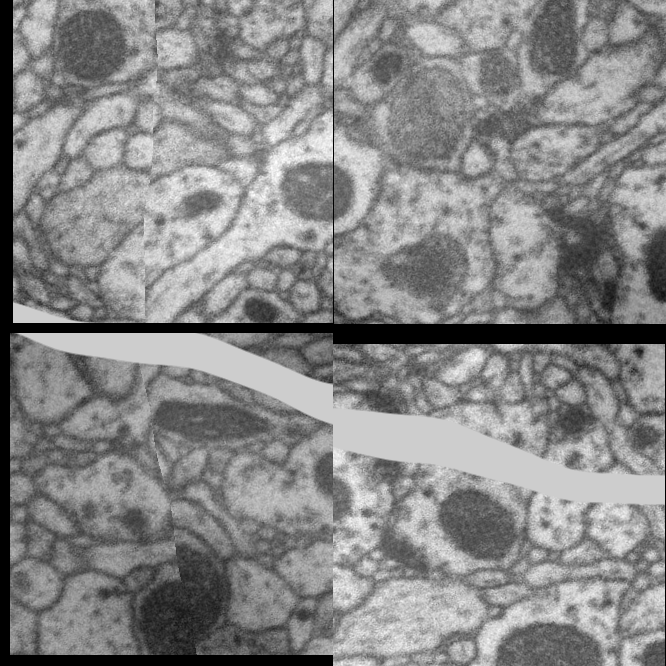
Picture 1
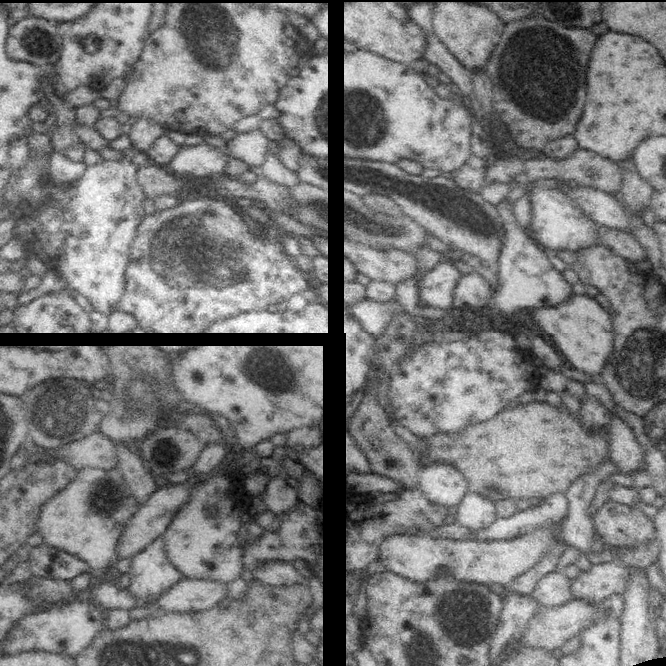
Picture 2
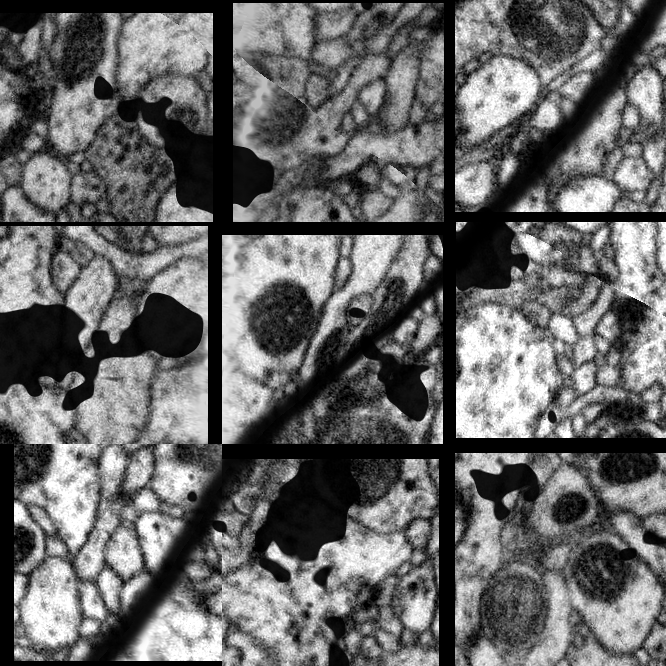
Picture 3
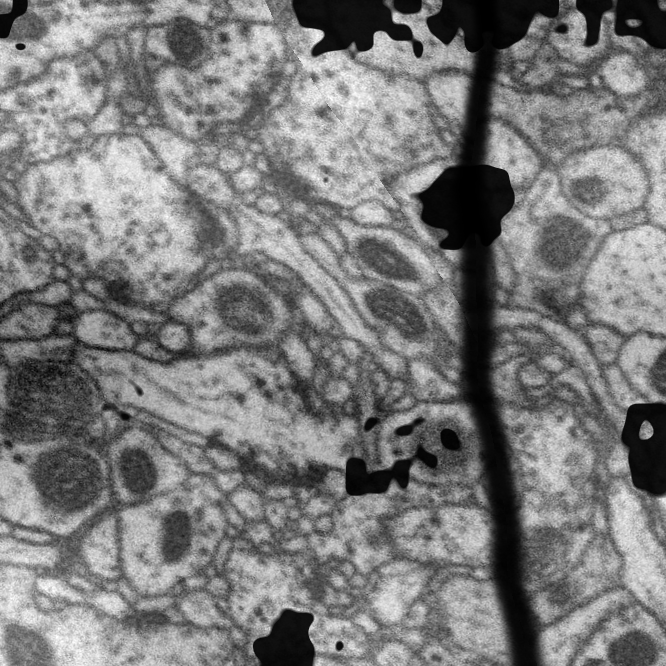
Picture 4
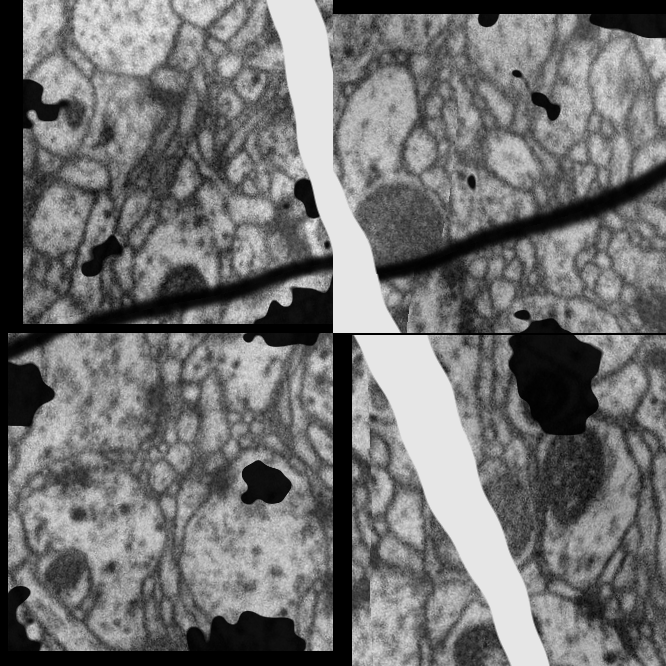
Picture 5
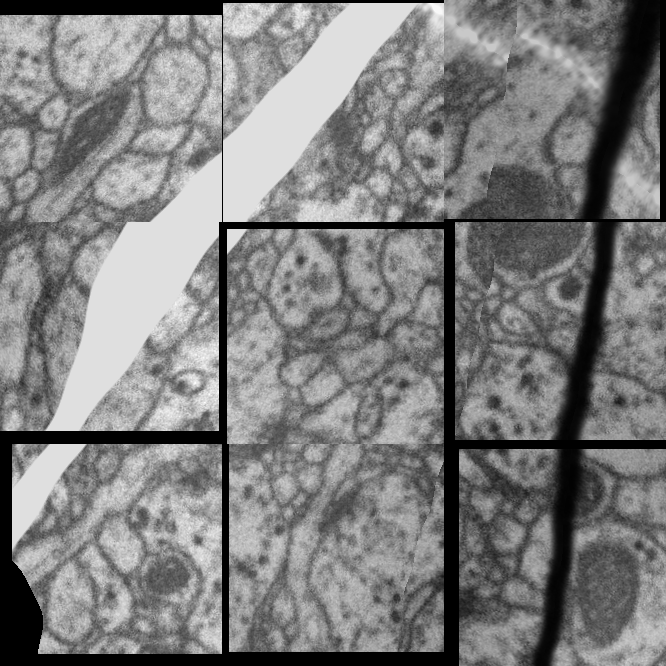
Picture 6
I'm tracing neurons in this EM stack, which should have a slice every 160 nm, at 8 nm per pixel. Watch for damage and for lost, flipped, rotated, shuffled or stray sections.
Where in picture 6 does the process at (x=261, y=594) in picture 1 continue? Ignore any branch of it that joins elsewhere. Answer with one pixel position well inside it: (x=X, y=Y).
(x=131, y=180)

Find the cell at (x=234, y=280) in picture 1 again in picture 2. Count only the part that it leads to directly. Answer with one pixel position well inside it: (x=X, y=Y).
(x=436, y=288)

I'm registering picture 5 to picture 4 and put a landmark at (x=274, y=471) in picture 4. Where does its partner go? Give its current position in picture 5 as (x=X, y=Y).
(x=470, y=279)

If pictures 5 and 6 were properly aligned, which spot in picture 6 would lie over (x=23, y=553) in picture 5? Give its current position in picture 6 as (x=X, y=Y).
(x=135, y=544)

